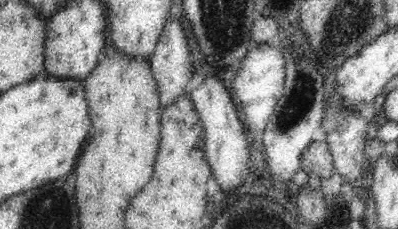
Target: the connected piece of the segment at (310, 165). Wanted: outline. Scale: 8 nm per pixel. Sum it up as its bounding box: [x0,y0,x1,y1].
[301,136,333,179]

